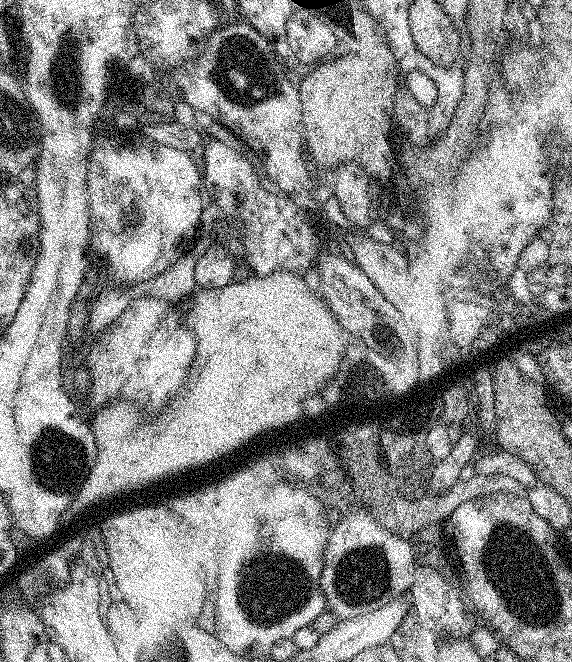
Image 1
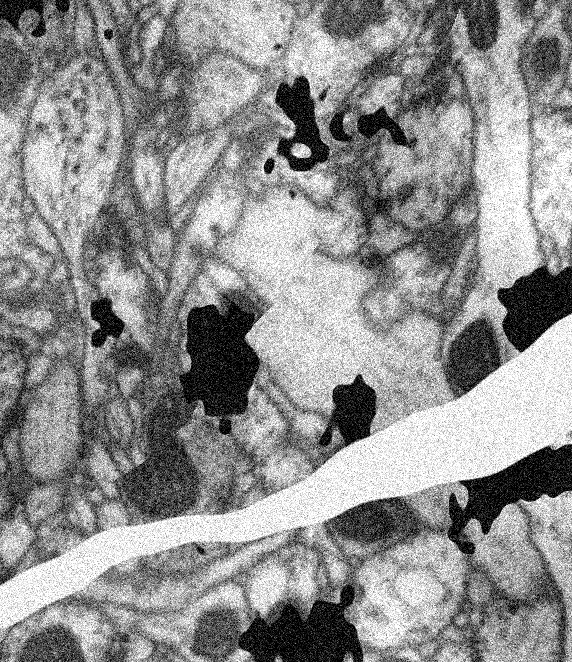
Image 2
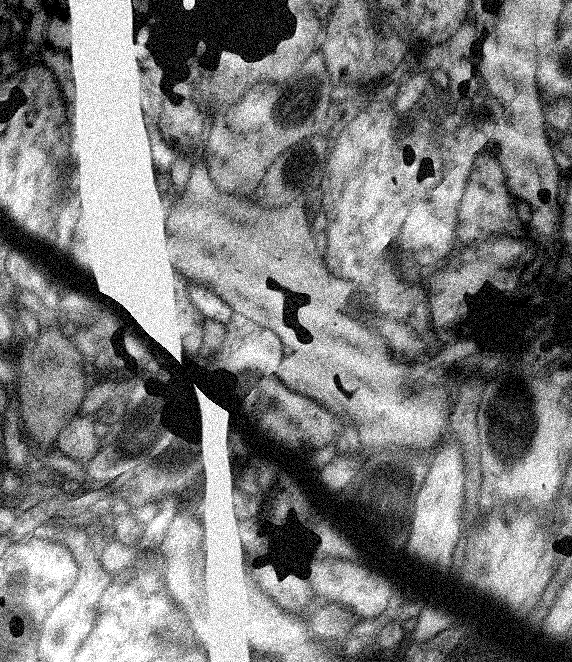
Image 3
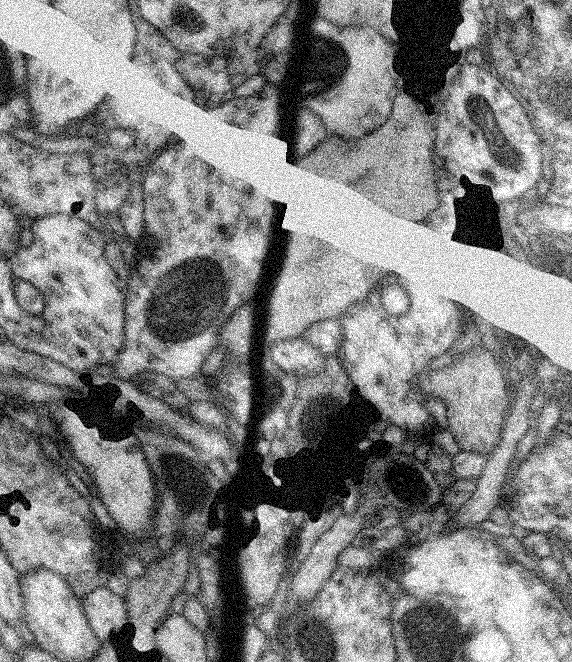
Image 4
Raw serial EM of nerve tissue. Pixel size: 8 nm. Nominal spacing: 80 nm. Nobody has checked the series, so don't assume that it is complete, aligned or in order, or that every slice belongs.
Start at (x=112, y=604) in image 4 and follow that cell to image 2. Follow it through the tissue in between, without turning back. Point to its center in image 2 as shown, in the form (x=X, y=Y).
(x=453, y=657)

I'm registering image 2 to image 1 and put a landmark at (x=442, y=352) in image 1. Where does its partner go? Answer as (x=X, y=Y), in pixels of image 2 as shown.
(x=149, y=332)

